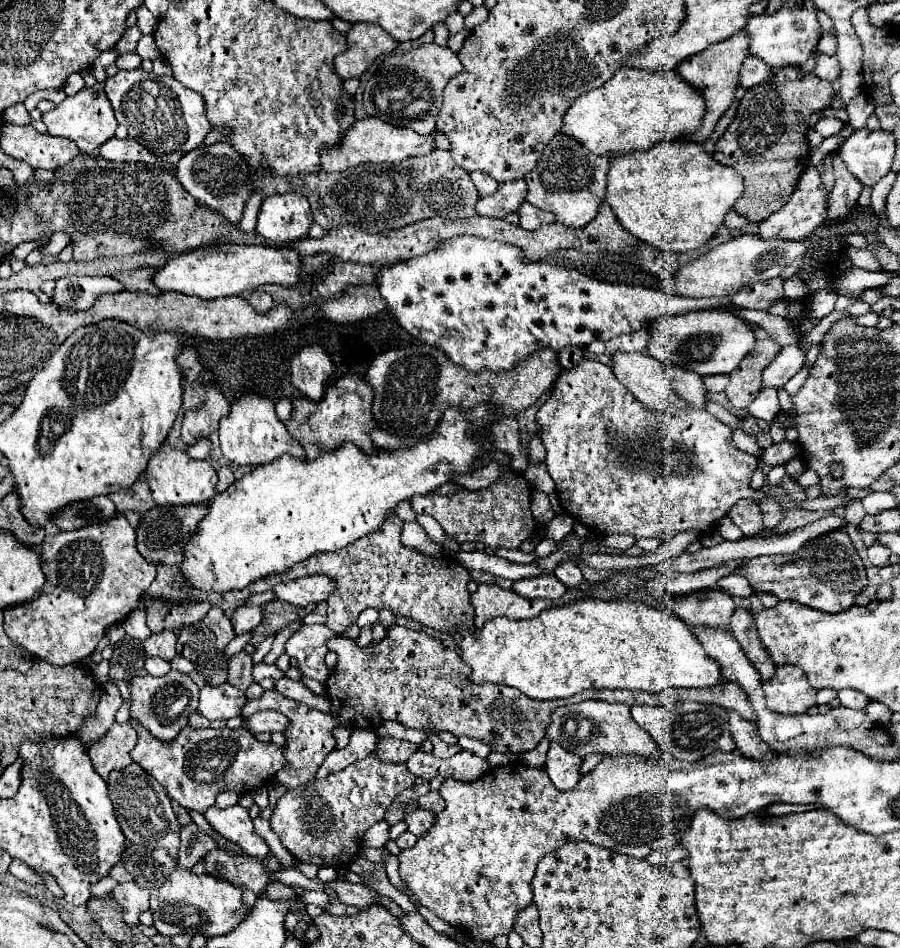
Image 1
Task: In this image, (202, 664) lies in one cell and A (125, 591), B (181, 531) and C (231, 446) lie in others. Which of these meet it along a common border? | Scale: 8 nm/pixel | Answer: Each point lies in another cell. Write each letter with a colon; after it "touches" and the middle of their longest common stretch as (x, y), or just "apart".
A: apart
B: apart
C: apart

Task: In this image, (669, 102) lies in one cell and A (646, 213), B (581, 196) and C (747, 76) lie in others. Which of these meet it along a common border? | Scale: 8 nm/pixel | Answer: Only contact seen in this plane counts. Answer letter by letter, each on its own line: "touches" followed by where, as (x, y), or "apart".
A: touches (643, 150)
B: touches (582, 146)
C: apart

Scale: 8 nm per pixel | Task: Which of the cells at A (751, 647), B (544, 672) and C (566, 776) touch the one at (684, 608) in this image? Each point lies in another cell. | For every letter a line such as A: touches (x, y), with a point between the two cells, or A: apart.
A: touches (730, 619)
B: touches (680, 618)
C: apart

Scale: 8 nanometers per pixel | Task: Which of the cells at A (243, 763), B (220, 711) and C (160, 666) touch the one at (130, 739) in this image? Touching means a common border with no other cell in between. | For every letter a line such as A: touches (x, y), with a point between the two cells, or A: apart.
A: touches (136, 741)
B: apart
C: apart

